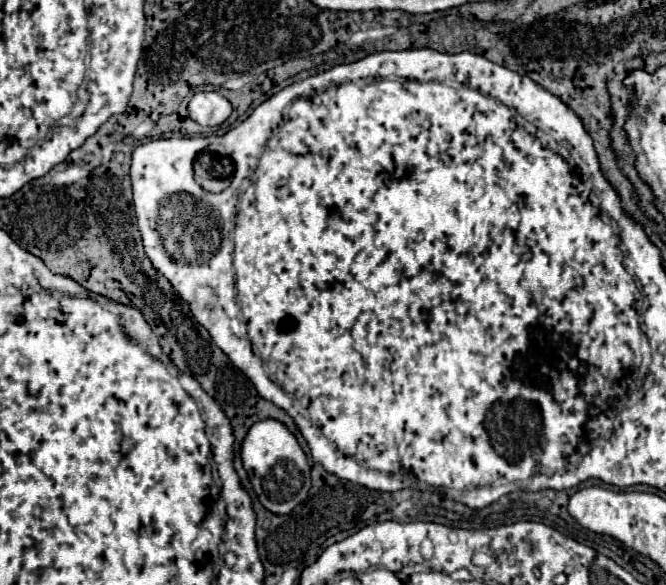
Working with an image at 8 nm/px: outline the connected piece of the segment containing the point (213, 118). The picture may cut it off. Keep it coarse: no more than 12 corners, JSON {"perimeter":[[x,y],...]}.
{"perimeter":[[195,93],[187,105],[193,121],[221,125],[231,103],[219,93]]}

